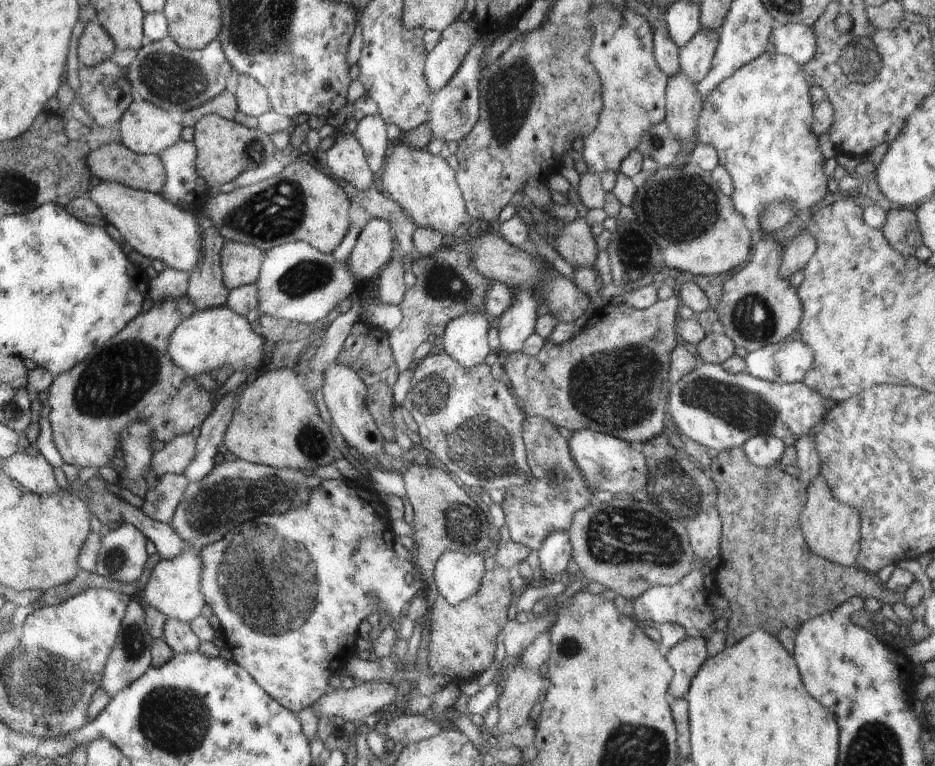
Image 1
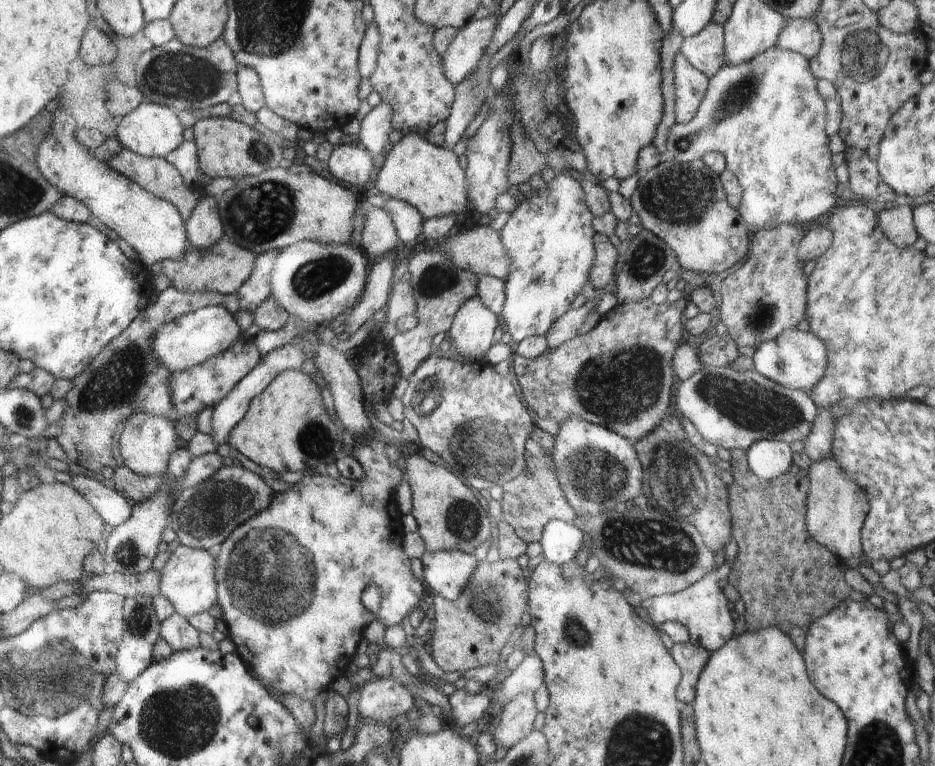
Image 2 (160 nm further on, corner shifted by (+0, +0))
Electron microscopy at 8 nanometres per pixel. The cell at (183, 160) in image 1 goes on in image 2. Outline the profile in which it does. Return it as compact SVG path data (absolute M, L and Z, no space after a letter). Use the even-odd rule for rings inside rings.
M194 140L184 141L182 146L175 148L170 154L165 156L165 159L171 162L185 180L185 184L202 192L202 182L200 176L202 172L199 167L197 157L197 148Z

